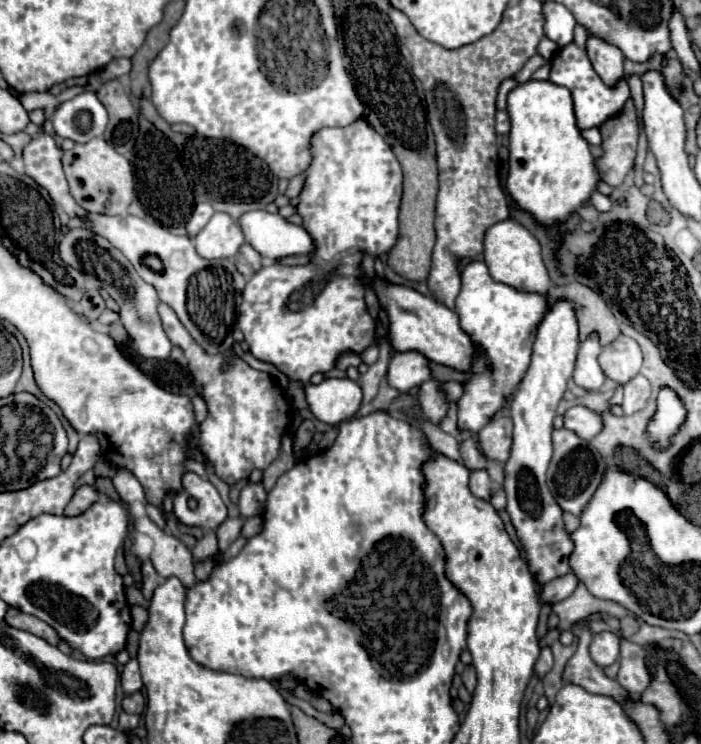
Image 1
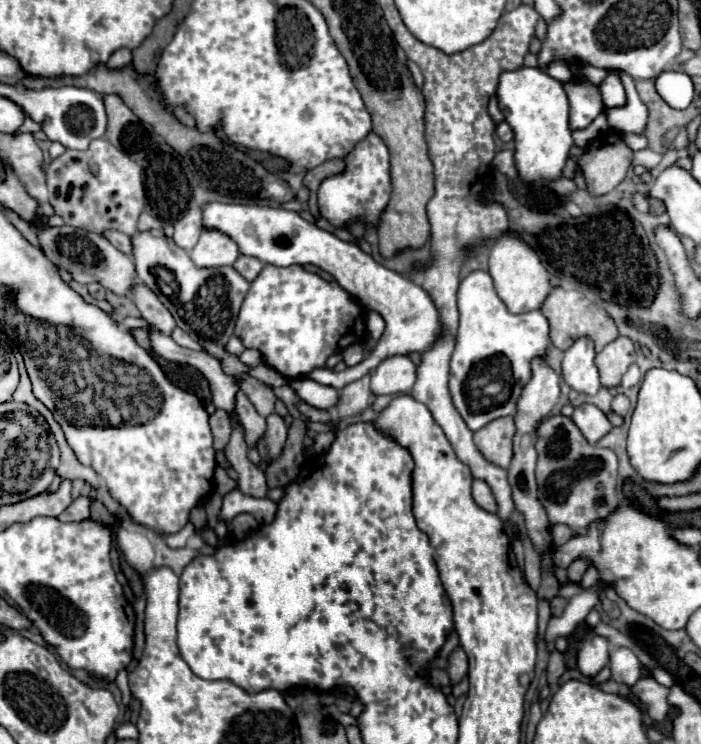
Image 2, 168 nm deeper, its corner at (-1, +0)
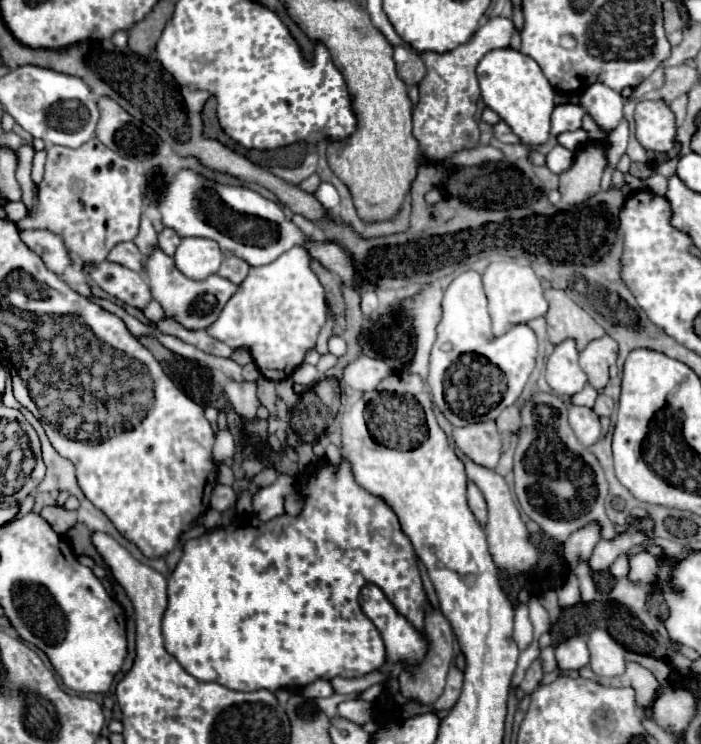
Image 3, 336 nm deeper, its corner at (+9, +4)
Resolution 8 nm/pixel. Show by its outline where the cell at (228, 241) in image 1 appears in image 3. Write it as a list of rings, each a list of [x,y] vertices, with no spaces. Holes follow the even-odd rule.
[[[184,238],[174,254],[176,268],[192,280],[206,280],[216,274],[222,258],[220,246],[208,238]]]

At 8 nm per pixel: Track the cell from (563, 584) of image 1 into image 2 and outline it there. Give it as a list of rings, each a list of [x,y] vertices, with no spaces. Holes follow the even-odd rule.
[[[574,560],[568,566],[568,582],[570,584],[578,584],[582,580],[582,574],[584,574],[586,568],[588,568],[588,562],[586,560]]]

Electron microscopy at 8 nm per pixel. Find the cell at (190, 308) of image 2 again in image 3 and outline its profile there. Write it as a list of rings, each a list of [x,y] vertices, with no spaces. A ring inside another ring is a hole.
[[[154,248],[154,252],[146,260],[146,274],[148,274],[148,284],[152,290],[152,298],[158,300],[168,316],[174,316],[182,326],[190,330],[206,330],[222,312],[224,304],[230,300],[230,296],[236,292],[236,284],[230,280],[212,274],[202,282],[186,278],[176,266],[170,256],[166,256],[160,248]]]

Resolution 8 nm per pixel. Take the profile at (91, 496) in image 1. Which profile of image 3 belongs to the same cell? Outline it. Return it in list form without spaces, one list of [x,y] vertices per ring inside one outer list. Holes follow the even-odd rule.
[[[48,506],[48,508],[42,508],[40,516],[54,528],[54,532],[58,532],[60,536],[64,536],[78,520],[76,520],[76,512],[72,510],[64,510],[60,506]]]

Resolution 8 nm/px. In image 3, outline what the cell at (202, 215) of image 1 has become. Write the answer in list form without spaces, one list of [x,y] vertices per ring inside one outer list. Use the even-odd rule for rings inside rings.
[[[164,228],[164,230],[158,234],[158,246],[160,246],[160,250],[166,252],[168,256],[174,256],[178,244],[180,244],[180,236],[178,236],[174,230]]]

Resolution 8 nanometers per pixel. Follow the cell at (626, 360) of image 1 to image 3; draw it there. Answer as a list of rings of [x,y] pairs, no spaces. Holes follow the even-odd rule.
[[[610,336],[592,340],[580,352],[580,368],[586,372],[590,386],[602,390],[608,384],[608,368],[618,358],[618,344]]]

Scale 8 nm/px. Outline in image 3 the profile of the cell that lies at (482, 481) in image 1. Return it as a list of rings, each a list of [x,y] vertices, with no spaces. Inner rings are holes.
[[[468,482],[468,506],[470,506],[472,514],[476,516],[476,520],[480,522],[480,526],[486,526],[486,520],[488,520],[486,500],[474,482]]]

